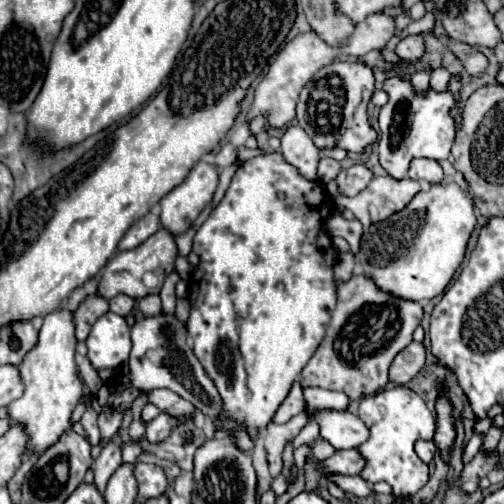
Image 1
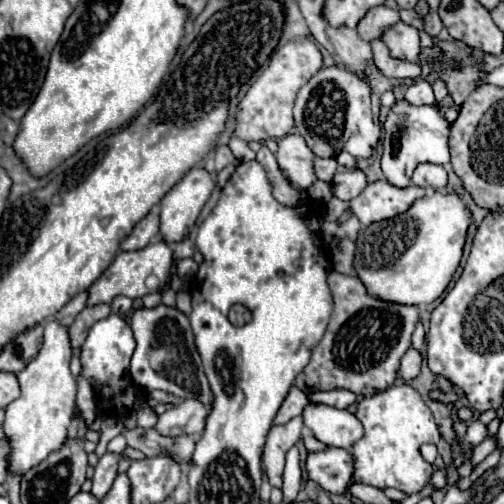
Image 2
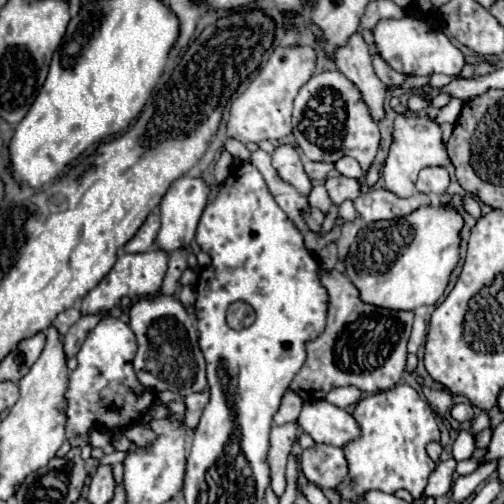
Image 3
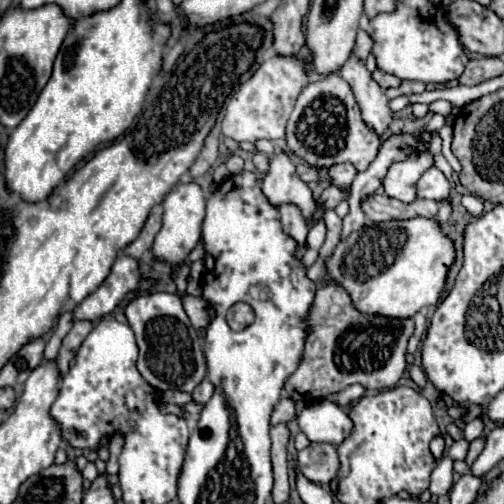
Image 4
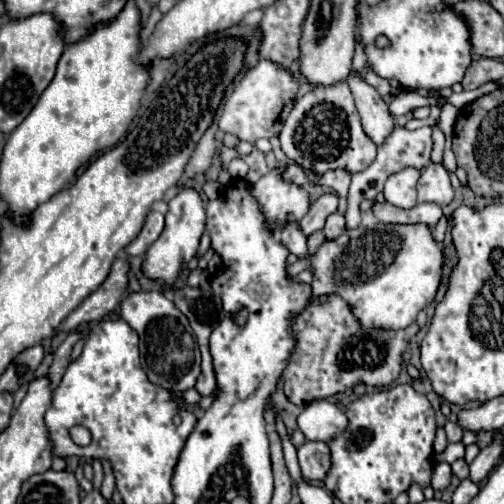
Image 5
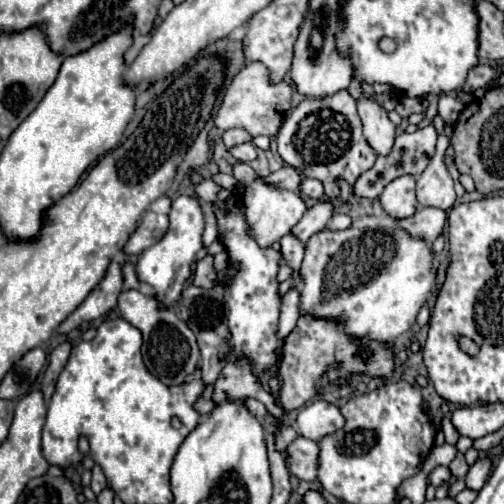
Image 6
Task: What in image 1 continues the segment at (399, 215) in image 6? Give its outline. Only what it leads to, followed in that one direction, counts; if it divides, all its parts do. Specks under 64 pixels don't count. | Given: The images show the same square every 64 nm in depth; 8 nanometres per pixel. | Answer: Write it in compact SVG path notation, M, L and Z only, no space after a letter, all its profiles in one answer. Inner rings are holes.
M394 76L384 82L384 90L388 92L390 100L386 106L382 106L378 122L380 122L380 166L386 170L388 176L394 180L404 180L410 170L410 162L416 158L430 158L430 160L448 160L450 146L454 142L454 118L450 116L450 110L456 104L454 90L460 90L460 80L452 78L448 84L448 90L442 94L436 94L430 90L426 96L418 96L412 90L412 84L408 78Z

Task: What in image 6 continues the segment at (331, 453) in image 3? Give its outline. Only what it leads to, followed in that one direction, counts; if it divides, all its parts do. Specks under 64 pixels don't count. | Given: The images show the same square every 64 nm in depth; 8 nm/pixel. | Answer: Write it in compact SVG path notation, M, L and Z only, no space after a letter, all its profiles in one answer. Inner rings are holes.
M298 436L286 448L284 462L292 476L310 482L316 478L316 456L318 456L318 444L314 440Z

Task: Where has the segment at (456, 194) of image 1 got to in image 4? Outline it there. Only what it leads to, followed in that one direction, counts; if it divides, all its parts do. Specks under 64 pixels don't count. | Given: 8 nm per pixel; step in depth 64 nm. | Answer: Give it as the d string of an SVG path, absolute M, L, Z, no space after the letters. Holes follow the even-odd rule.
M412 218L412 220L392 220L374 226L364 226L360 232L352 232L348 238L340 240L334 252L326 258L328 278L322 284L342 286L356 306L358 312L378 318L412 318L420 308L436 304L440 300L446 272L454 262L454 246L444 234L444 228L436 220Z

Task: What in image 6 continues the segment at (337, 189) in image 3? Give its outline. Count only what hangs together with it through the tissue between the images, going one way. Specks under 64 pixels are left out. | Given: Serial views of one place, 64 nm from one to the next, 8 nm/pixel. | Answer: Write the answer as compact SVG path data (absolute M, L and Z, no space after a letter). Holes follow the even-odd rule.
M318 200L304 216L302 220L292 228L292 236L296 236L302 244L316 232L324 230L328 220L332 216L332 204L330 202L322 202Z

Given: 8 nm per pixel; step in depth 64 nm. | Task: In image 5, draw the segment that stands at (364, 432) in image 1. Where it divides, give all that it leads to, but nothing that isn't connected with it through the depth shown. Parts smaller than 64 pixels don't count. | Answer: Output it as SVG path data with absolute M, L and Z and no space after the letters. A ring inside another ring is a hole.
M328 400L310 402L298 416L298 428L308 440L328 442L332 436L340 434L346 424L348 420L344 412Z

